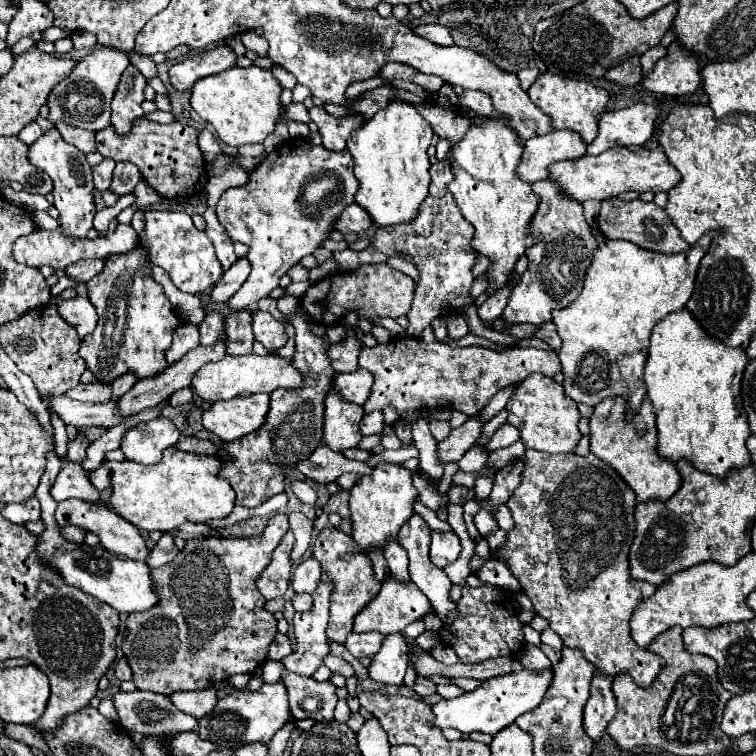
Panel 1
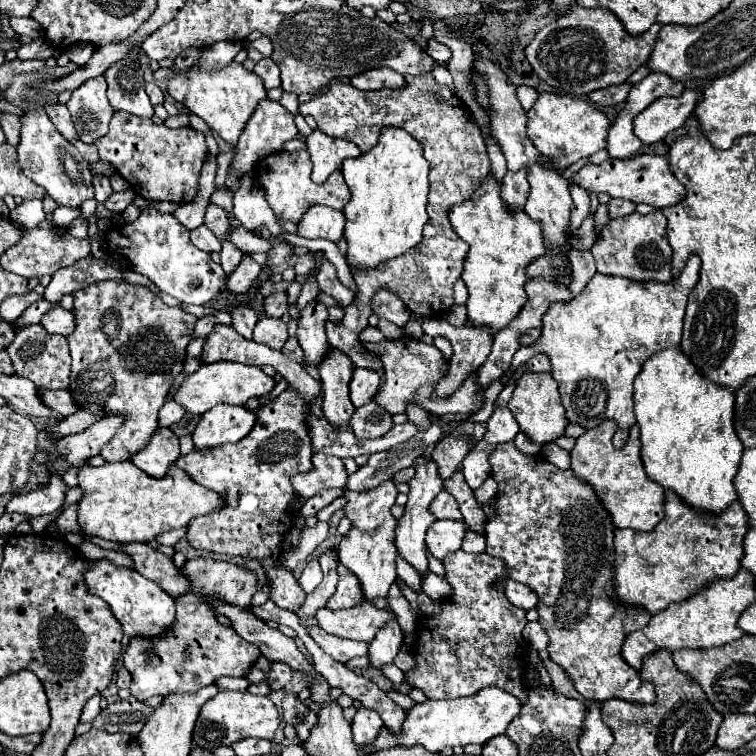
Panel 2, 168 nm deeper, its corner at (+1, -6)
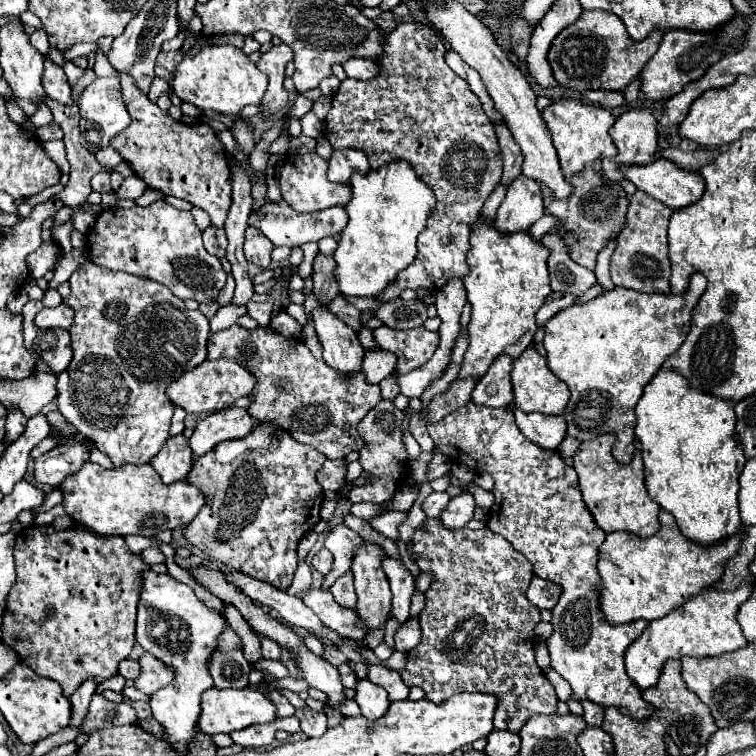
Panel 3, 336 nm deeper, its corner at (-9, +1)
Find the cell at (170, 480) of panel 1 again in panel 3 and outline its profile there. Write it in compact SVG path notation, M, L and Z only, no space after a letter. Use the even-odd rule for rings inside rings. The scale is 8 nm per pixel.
M85 462L83 468L67 476L59 488L63 492L61 506L65 512L97 534L155 536L163 530L187 526L205 504L203 494L185 480L165 486L151 464L101 468L99 464Z

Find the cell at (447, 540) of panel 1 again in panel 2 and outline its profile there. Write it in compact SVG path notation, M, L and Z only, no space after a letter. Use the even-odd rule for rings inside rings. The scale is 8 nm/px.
M443 519L435 521L429 531L427 531L427 547L429 553L443 561L449 553L455 553L461 549L461 541L465 535L465 523L463 521L453 521L453 519Z

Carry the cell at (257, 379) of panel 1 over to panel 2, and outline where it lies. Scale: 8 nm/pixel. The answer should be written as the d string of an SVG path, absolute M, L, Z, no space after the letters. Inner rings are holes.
M219 361L211 365L201 365L191 377L185 377L181 383L179 391L175 393L175 401L181 403L189 413L193 415L203 415L211 407L219 403L229 403L229 405L245 405L251 397L263 397L269 395L275 387L275 379L265 375L261 367L249 367L243 363L231 363L231 361Z

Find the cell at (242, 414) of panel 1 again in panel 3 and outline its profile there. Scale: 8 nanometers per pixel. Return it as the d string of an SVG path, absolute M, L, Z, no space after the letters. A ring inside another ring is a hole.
M227 408L221 412L213 412L199 420L193 436L189 438L189 446L195 456L203 456L223 440L247 436L251 428L253 420L245 408Z

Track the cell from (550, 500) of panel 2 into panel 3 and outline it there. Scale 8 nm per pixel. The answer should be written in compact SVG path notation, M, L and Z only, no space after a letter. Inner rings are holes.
M467 402L467 406L461 406L459 410L453 410L443 418L441 422L427 424L427 432L435 442L435 450L447 456L451 462L465 464L473 470L485 470L495 480L495 504L489 512L487 528L491 528L497 534L503 534L511 546L521 552L535 568L535 576L547 578L551 582L557 582L563 588L561 600L553 608L553 634L547 638L547 648L551 656L551 668L561 674L571 686L571 696L579 702L591 700L603 708L617 708L623 714L627 714L635 722L643 722L651 716L653 708L641 698L641 690L629 680L623 664L625 650L631 642L635 642L643 630L647 628L645 620L635 620L629 624L609 626L603 620L601 610L597 608L597 550L605 540L605 532L599 530L593 522L591 512L585 508L585 502L581 500L577 474L571 466L563 464L563 458L557 450L543 450L529 442L521 430L515 424L513 412L505 408L489 408L489 406L475 406L473 402Z

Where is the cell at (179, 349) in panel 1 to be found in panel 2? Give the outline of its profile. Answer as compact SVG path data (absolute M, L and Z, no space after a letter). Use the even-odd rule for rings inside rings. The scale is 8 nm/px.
M201 317L201 319L197 319L195 329L193 329L193 339L197 339L197 337L207 337L207 335L213 331L213 325L215 325L215 323L217 323L215 317Z

